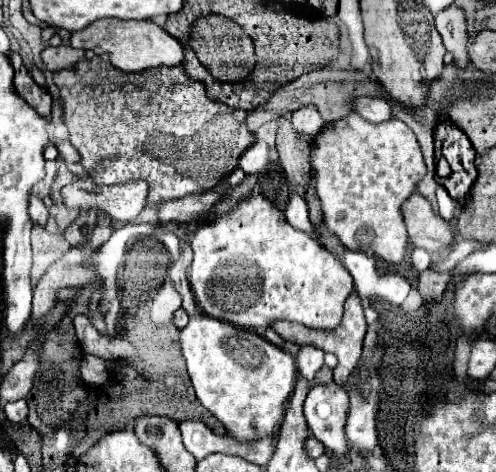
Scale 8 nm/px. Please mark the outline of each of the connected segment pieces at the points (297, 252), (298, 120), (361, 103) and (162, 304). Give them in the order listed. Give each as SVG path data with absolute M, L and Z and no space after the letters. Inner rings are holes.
M262 194L246 198L244 202L236 204L236 208L232 208L230 212L216 216L212 222L200 226L192 238L192 250L192 292L198 294L198 302L208 316L230 322L234 326L266 330L266 324L270 328L270 324L276 320L290 320L314 330L334 330L342 322L344 302L354 290L354 280L344 268L344 264L338 258L334 258L324 246L312 240L306 232L292 228L284 212ZM216 280L240 280L240 284L252 284L252 296L248 296L244 304L240 304L240 300L216 300L220 292L224 292L224 296L232 296L232 292L236 292L236 288L216 288Z
M306 104L292 114L292 124L298 132L304 132L306 136L314 138L316 132L320 132L320 128L324 126L324 120L320 118L320 112L314 104Z
M358 98L354 106L362 118L376 124L392 118L392 106L384 98Z
M166 278L150 300L150 318L156 326L172 322L172 316L180 306L182 306L182 296L172 284L172 280Z

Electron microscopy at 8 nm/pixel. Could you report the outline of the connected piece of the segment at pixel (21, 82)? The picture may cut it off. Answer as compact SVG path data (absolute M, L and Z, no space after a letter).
M10 52L8 58L10 58L10 62L12 62L14 70L16 70L16 76L14 76L14 88L16 88L16 92L18 92L28 104L32 104L42 116L50 118L52 96L48 94L48 90L42 88L42 86L38 86L38 84L32 80L32 76L30 76L30 72L24 68L22 58L20 58L18 52Z

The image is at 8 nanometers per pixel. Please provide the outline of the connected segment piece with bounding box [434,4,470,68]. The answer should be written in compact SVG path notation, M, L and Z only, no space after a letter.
M450 4L448 8L440 10L434 18L436 18L436 30L440 32L446 50L454 54L454 64L460 68L464 68L464 64L470 64L466 52L468 38L466 38L464 10L456 4Z

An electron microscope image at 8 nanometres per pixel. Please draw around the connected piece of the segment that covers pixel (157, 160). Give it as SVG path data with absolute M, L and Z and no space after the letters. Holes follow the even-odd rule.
M106 54L80 60L72 72L60 70L54 74L54 82L64 102L64 124L68 126L70 142L78 148L82 164L96 184L124 184L144 178L150 186L147 206L156 209L162 200L216 188L238 166L242 152L254 144L254 134L246 128L248 112L208 98L204 84L184 74L186 72L180 70L180 66L160 66L144 72L120 72L110 64L110 56ZM70 74L78 80L70 80ZM168 74L178 76L168 80Z

